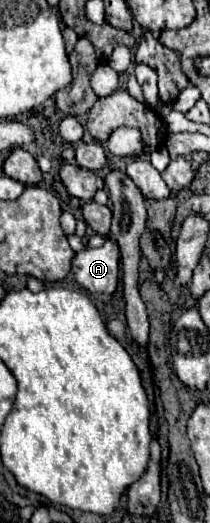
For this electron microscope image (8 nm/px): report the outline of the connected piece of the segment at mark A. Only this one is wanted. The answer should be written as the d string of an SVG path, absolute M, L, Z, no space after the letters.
M112 238L100 248L86 248L72 258L72 274L88 292L112 294L120 280L120 250Z

